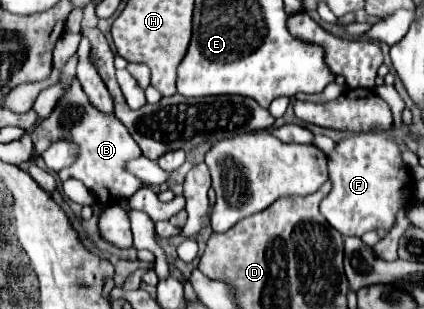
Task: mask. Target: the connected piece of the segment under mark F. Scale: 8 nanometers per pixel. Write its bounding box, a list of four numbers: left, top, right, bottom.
[320,129,408,237]

